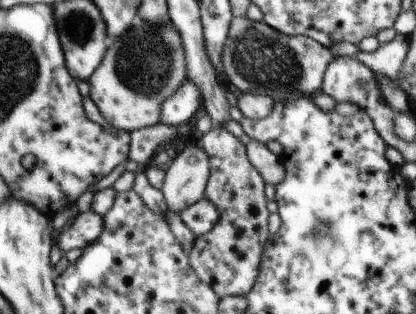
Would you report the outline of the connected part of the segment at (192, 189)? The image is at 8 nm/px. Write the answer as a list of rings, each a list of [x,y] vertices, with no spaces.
[[[197,144],[179,148],[177,156],[165,170],[161,191],[169,211],[180,213],[205,198],[210,162],[207,153]]]

